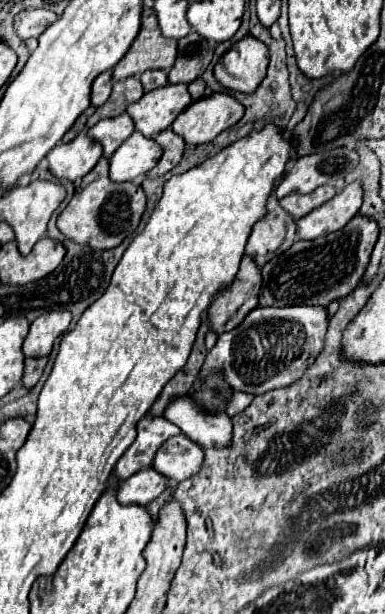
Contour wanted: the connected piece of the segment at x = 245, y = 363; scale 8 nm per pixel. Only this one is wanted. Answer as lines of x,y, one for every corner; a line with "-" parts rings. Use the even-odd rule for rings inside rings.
286,306
286,308
254,308
240,326
218,336
216,346
208,352
200,370
202,376
224,370
234,390
264,394
284,388
300,380
308,364
316,360
328,330
328,310
324,306

